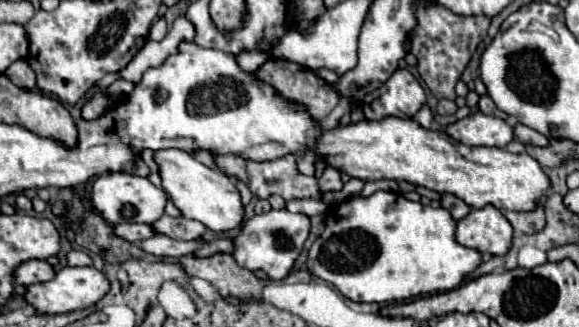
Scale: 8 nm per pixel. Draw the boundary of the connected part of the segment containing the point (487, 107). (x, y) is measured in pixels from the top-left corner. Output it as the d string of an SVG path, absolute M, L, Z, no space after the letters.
M485 94L485 96L481 96L481 100L479 100L479 110L483 112L483 114L493 114L493 116L499 116L499 118L509 118L505 112L501 112L497 106L495 106L495 102Z

